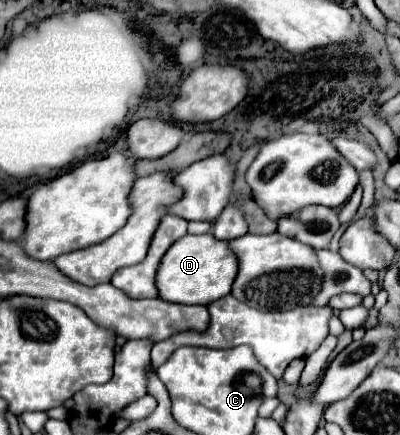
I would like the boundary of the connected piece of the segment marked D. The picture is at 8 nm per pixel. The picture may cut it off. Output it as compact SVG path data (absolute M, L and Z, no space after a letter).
M186 234L176 240L160 262L156 286L160 298L178 304L210 304L232 292L232 282L238 274L238 258L226 240L216 240L212 234Z

